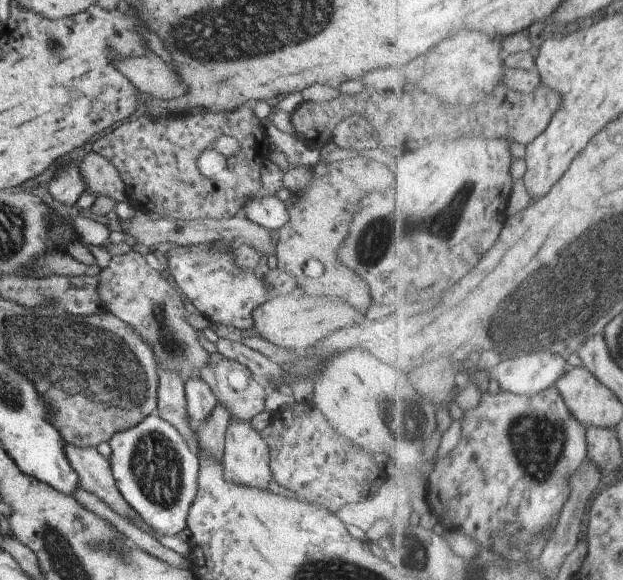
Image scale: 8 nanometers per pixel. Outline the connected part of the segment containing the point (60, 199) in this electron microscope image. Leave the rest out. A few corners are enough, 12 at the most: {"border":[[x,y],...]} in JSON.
{"border":[[63,163],[49,181],[57,203],[73,205],[86,183],[77,163]]}

